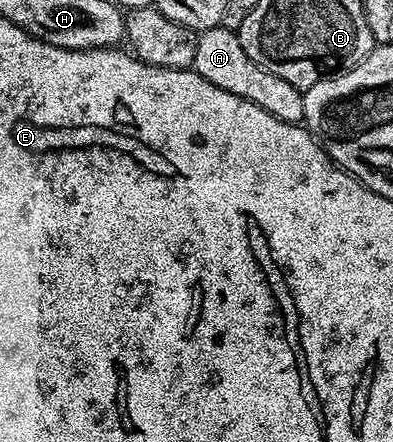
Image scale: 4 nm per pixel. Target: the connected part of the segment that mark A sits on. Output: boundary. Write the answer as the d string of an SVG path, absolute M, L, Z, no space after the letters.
M226 25L213 27L198 35L196 57L192 68L195 73L204 77L204 81L212 81L212 85L216 85L216 89L228 89L228 93L236 93L236 97L244 97L244 101L256 105L258 110L272 113L272 117L279 119L284 125L301 124L304 120L303 92L298 91L292 85L288 85L288 81L280 81L280 77L268 73L268 69L256 65L256 61L252 61L252 57L248 57L248 53L244 53L244 45L240 45L237 30L230 28L229 31L228 27Z

